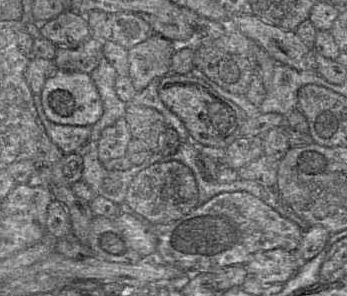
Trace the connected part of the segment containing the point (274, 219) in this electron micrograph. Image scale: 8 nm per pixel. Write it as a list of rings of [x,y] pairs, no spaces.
[[[244,191],[219,193],[182,218],[153,227],[157,237],[156,258],[182,269],[188,275],[244,265],[260,251],[280,248],[294,252],[304,234],[297,224]]]

